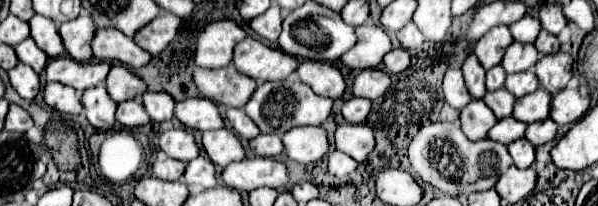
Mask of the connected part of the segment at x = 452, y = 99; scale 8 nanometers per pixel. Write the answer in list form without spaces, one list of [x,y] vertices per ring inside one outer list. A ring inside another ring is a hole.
[[[450,68],[444,74],[442,90],[444,90],[446,102],[450,106],[454,106],[456,110],[464,108],[464,104],[468,104],[472,100],[472,96],[468,96],[468,90],[464,88],[464,78],[462,78],[462,72],[458,68]]]

